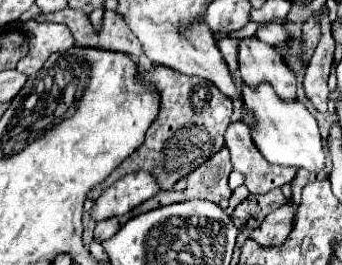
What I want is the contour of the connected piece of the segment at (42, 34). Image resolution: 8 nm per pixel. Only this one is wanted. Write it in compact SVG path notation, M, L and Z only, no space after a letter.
M27 20L19 30L29 44L29 52L19 60L17 70L27 76L35 74L53 52L65 52L75 46L75 38L65 24Z

